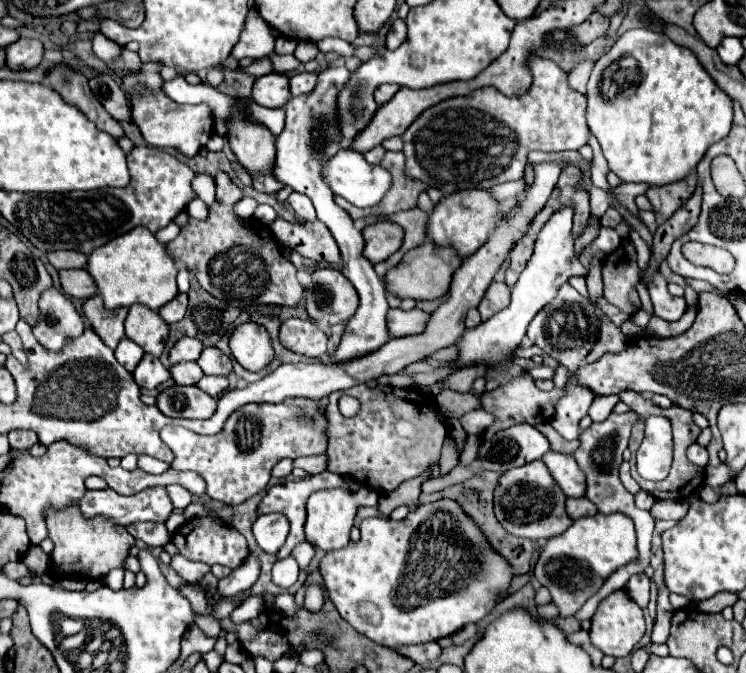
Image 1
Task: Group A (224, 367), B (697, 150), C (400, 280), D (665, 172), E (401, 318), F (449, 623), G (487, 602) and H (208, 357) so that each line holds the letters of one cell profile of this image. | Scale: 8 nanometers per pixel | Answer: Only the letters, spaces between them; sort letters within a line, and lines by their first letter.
A H
B D
C
E
F G

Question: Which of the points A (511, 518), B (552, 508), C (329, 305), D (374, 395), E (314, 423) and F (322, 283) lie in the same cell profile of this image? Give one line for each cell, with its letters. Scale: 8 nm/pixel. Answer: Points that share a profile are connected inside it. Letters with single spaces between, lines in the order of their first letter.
A B
C F
D
E

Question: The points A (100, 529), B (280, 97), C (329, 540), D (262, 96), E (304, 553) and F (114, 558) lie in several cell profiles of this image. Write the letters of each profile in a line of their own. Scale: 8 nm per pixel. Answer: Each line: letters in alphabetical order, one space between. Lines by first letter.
A F
B D
C
E

